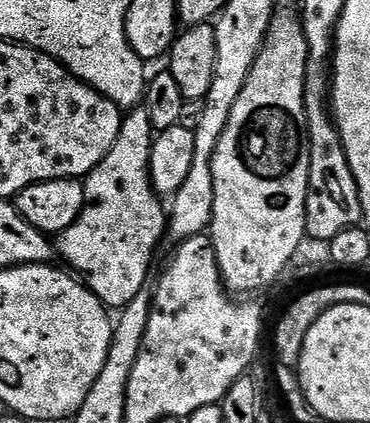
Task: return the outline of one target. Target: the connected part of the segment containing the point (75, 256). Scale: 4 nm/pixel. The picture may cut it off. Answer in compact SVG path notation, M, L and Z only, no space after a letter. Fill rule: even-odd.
M145 106L133 108L123 118L118 140L104 161L85 176L86 206L80 217L76 217L76 221L56 239L61 262L81 276L108 309L126 307L136 293L147 286L154 250L168 231L167 208L154 192L150 180L150 154L155 134Z

